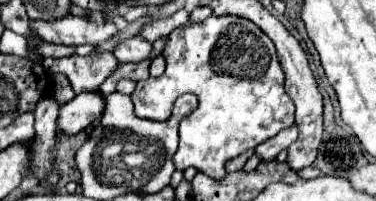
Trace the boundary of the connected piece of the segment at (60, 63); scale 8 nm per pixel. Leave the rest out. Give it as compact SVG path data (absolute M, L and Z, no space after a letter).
M92 53L88 57L72 55L68 59L46 57L42 65L50 75L64 73L72 83L74 93L80 93L86 89L98 89L112 75L112 71L118 69L120 61L112 53Z

